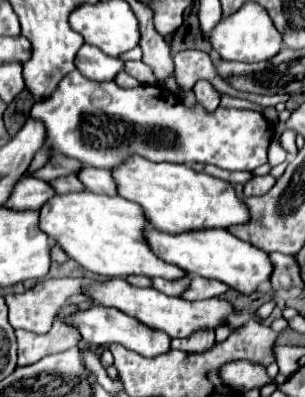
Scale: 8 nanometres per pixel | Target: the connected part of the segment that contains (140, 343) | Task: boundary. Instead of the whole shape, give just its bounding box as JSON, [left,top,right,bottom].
[66,308,170,358]

